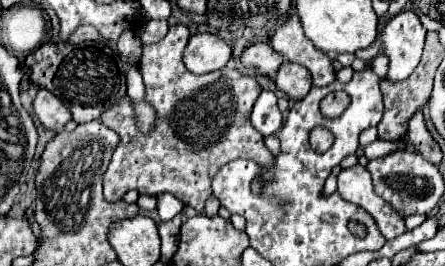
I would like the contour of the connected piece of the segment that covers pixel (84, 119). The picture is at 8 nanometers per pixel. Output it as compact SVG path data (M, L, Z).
M84 41L78 45L72 43L44 43L24 61L30 71L32 83L42 89L52 91L72 111L76 123L88 123L98 119L114 101L126 95L126 77L120 57L106 45Z

